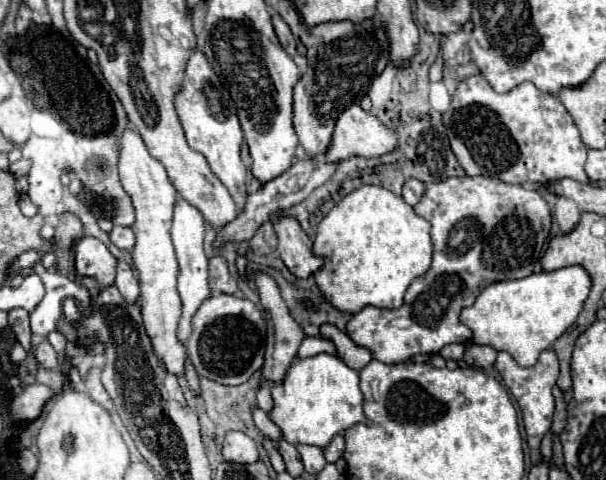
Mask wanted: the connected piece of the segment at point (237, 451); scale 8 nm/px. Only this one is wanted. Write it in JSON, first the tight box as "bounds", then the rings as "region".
{"bounds":[223,432,259,464],"region":[[[229,432],[223,442],[223,460],[251,464],[259,460],[257,444],[245,432]]]}

